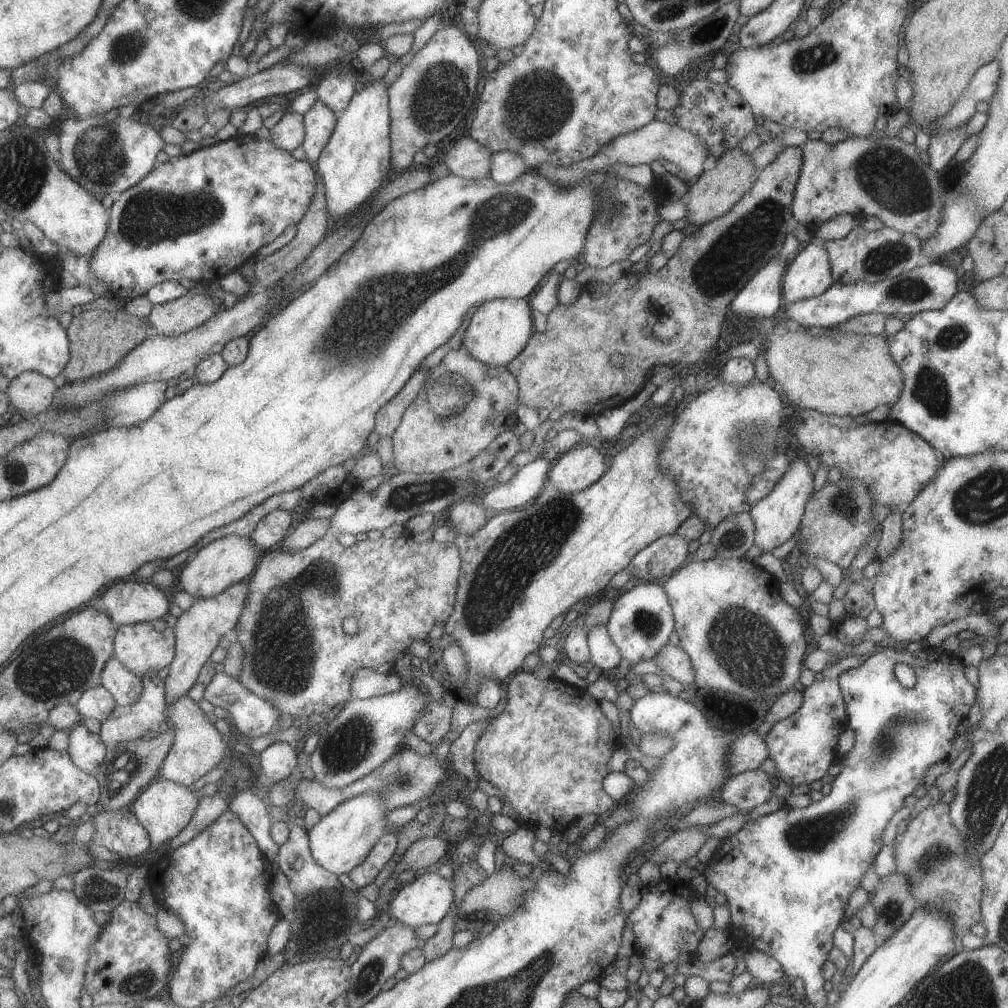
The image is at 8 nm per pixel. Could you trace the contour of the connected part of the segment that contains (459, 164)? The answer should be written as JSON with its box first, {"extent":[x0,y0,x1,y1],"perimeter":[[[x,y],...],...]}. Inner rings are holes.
{"extent":[443,136,493,180],"perimeter":[[[470,136],[459,139],[443,161],[453,175],[481,180],[492,176],[493,154],[489,146]]]}

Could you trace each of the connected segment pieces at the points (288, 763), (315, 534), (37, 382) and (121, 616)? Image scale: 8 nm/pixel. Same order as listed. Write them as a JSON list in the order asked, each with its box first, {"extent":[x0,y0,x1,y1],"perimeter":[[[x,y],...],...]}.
[{"extent":[259,741,297,782],"perimeter":[[[277,741],[259,754],[261,774],[266,780],[279,782],[289,778],[297,769],[295,743]]]},{"extent":[281,518,331,552],"perimeter":[[[309,518],[290,531],[281,547],[287,548],[289,552],[305,550],[307,546],[329,535],[329,528],[331,528],[331,518]]]},{"extent":[8,370,57,416],"perimeter":[[[31,370],[10,381],[8,396],[17,410],[34,416],[50,409],[57,399],[55,380]]]},{"extent":[101,578,171,626],"perimeter":[[[128,578],[114,584],[101,602],[105,612],[117,626],[161,620],[169,612],[171,602],[161,588],[150,580]]]}]

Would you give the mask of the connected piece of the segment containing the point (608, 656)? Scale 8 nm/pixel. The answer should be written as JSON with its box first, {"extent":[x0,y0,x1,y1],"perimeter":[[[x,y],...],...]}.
{"extent":[587,624,622,670],"perimeter":[[[606,624],[587,630],[589,665],[598,670],[611,670],[619,666],[622,654],[610,640]]]}

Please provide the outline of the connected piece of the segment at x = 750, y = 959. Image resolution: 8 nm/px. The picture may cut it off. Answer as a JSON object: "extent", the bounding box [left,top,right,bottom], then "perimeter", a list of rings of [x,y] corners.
{"extent":[744,949,787,985],"perimeter":[[[750,949],[744,954],[746,970],[755,980],[763,984],[771,985],[787,983],[782,966],[771,956],[759,952],[759,950]]]}

